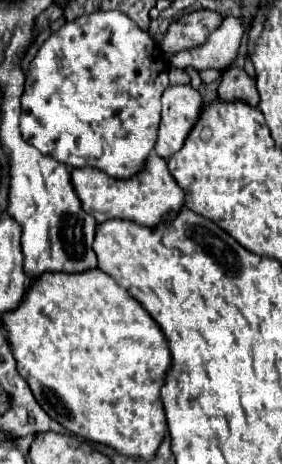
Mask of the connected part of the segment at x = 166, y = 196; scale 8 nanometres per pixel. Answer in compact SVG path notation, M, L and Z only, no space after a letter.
M154 152L148 156L144 170L126 180L110 178L98 168L72 168L70 180L74 192L82 202L82 208L88 214L92 214L98 224L112 218L120 218L134 220L142 226L158 226L160 222L172 220L174 212L178 212L178 208L184 206L184 192L176 186L172 174L168 172L166 160L158 158Z

